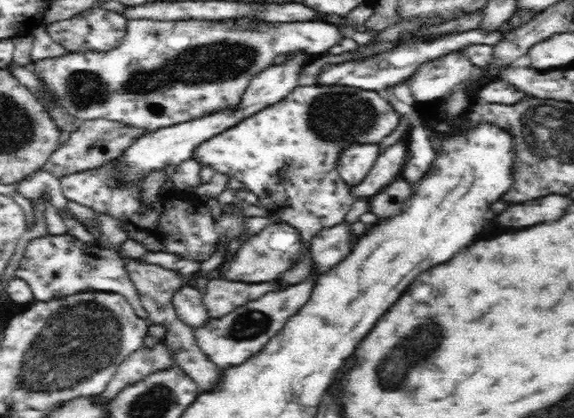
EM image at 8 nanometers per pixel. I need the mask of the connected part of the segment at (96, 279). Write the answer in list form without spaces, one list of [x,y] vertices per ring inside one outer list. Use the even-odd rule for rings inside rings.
[[[69,233],[55,234],[31,242],[17,277],[29,283],[34,294],[34,301],[47,302],[73,294],[99,292],[123,295],[137,315],[146,319],[148,312],[143,308],[139,291],[133,284],[123,261],[112,250],[102,248],[95,242],[84,242]]]

